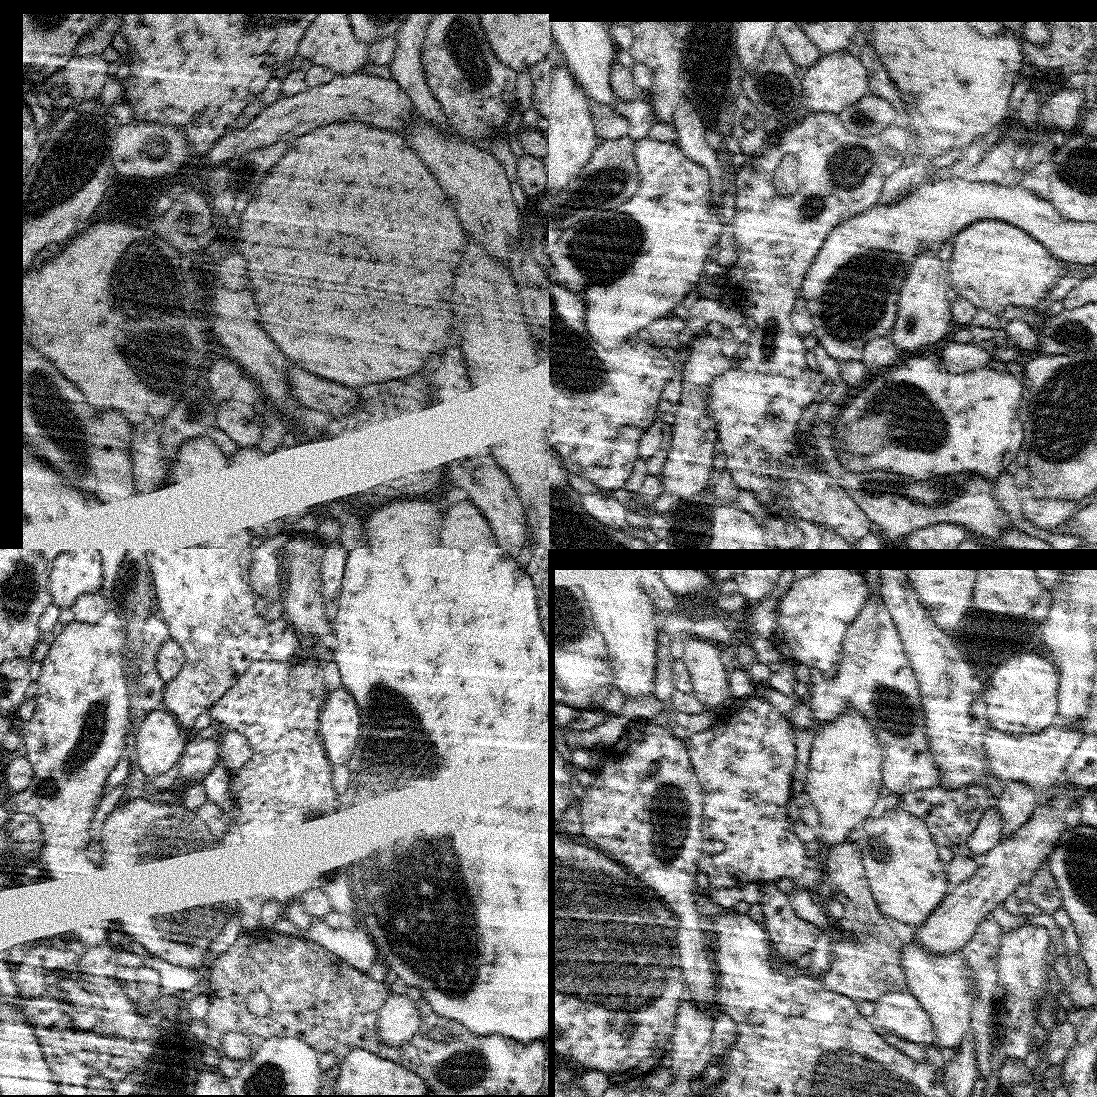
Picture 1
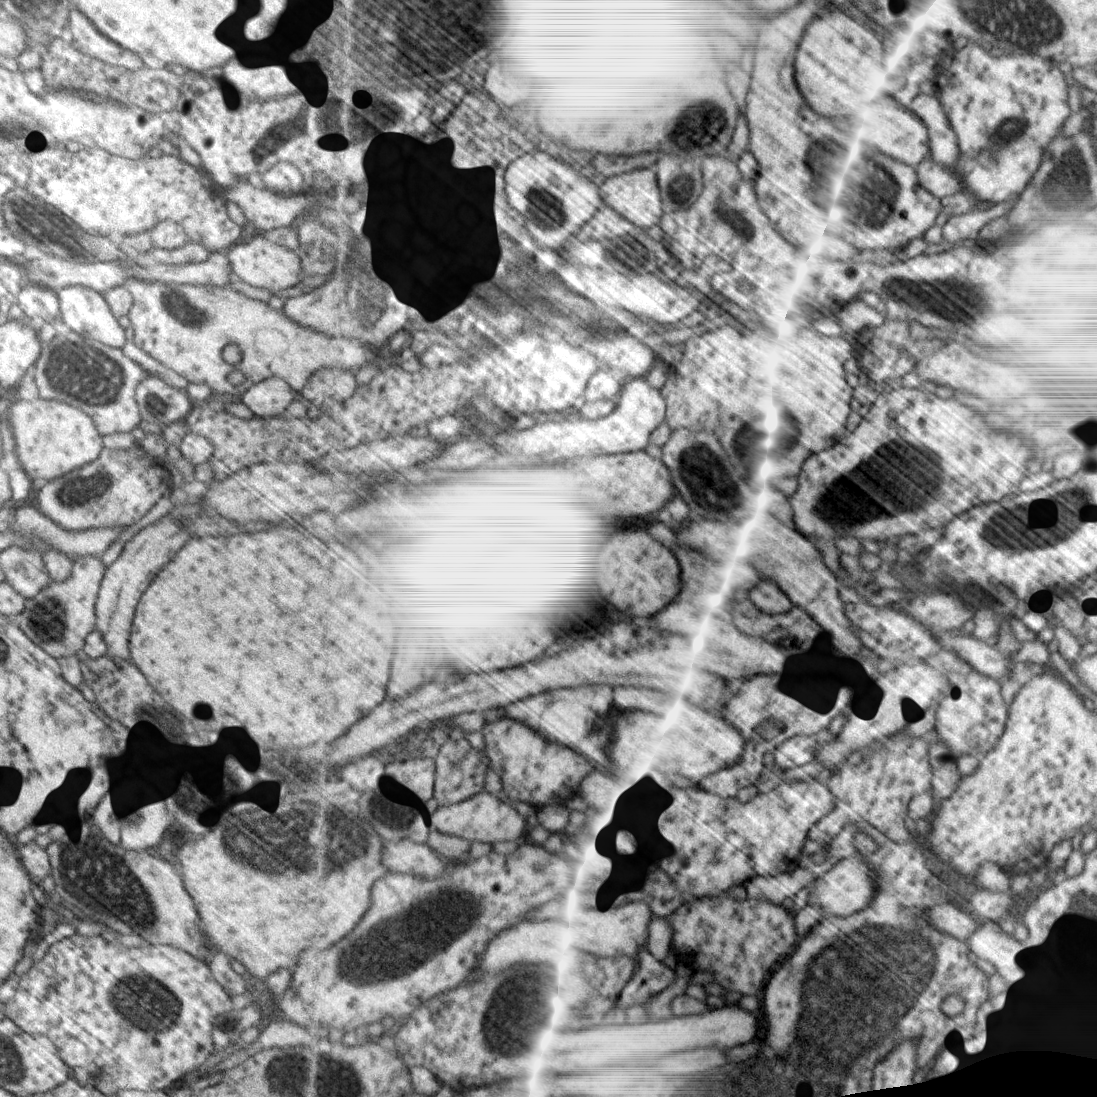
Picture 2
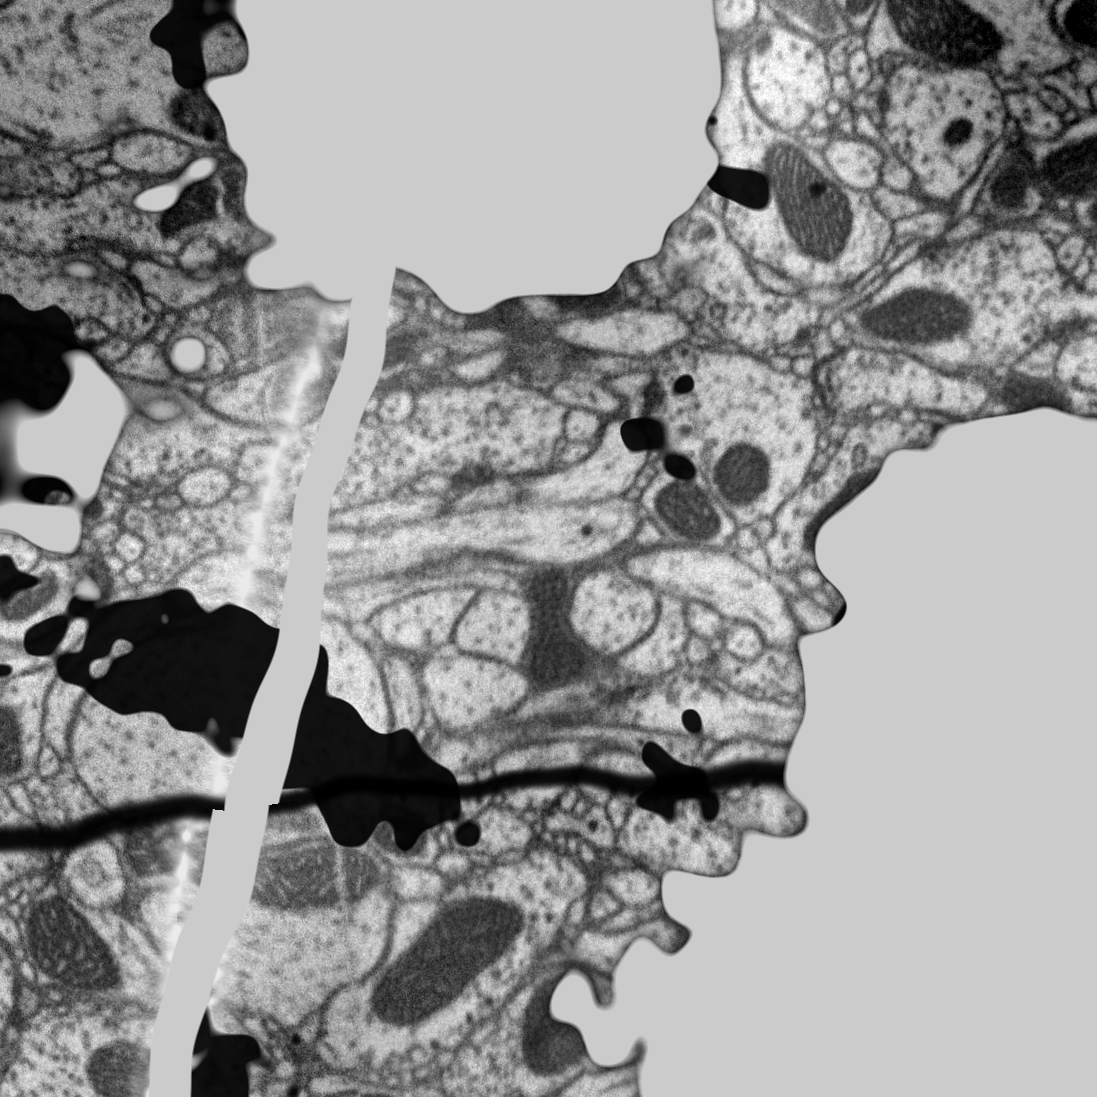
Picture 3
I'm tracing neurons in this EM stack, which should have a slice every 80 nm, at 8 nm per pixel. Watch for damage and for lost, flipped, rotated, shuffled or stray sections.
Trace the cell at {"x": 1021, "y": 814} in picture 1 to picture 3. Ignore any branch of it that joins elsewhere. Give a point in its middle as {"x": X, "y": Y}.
{"x": 705, "y": 621}

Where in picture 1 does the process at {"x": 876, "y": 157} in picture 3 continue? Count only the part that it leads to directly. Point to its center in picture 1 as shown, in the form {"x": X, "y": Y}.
{"x": 923, "y": 317}

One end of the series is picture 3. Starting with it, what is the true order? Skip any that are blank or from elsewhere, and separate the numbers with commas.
3, 2, 1

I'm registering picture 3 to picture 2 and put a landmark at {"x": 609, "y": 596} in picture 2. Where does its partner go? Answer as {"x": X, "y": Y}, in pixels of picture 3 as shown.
{"x": 592, "y": 638}

